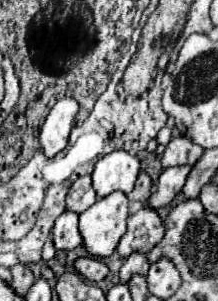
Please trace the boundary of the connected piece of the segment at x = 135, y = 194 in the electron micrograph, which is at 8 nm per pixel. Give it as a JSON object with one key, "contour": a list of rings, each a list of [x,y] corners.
{"contour":[[[140,172],[140,176],[138,176],[138,180],[136,180],[136,186],[134,186],[134,190],[130,192],[130,200],[136,200],[136,202],[146,202],[148,200],[148,196],[152,194],[152,178],[146,174],[146,172]]]}

